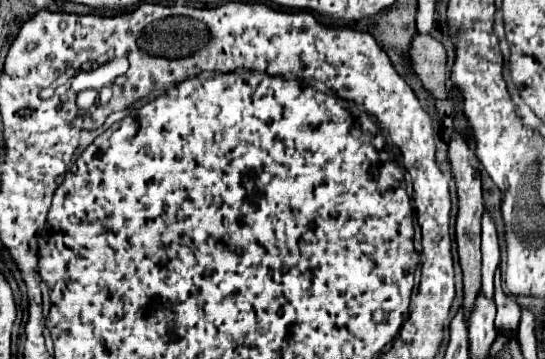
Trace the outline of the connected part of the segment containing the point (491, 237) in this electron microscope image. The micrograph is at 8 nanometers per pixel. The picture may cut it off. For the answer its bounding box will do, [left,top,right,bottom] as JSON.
[482,211,500,299]

